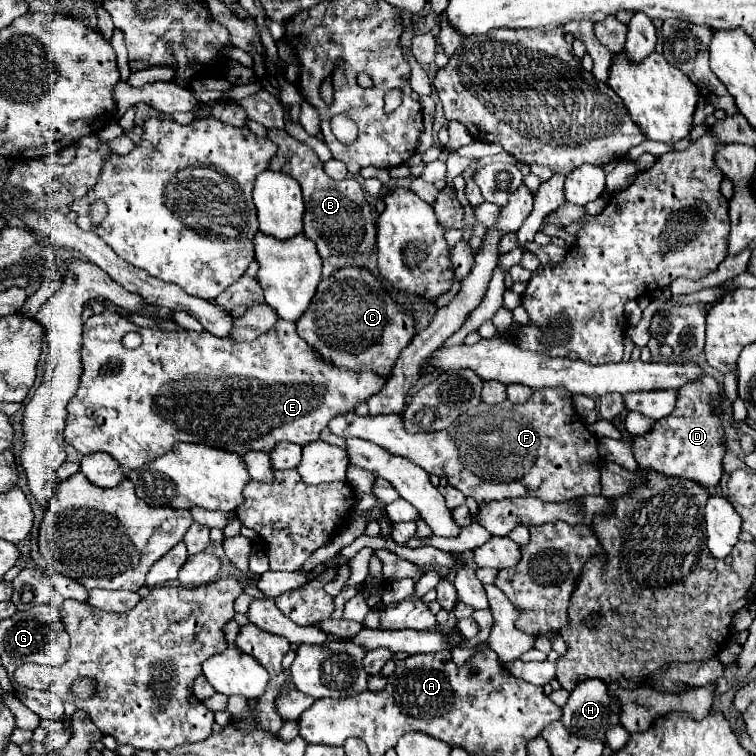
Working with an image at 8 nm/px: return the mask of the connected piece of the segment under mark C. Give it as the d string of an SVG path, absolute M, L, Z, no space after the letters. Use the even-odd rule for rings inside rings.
M346 266L322 278L306 314L298 318L296 330L334 366L350 370L370 368L382 376L392 372L400 350L416 334L412 312L394 304L382 282L368 268L360 266Z

